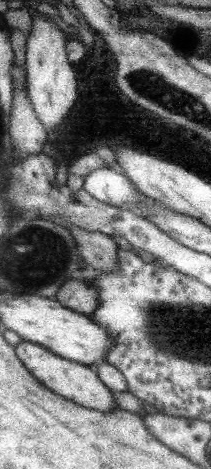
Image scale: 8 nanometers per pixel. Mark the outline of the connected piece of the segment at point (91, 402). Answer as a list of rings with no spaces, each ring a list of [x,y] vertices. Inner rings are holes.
[[[22,340],[16,347],[16,354],[30,374],[38,379],[47,389],[54,391],[58,396],[74,401],[82,407],[110,413],[117,409],[113,392],[102,383],[96,371],[90,366],[84,366],[62,357],[57,357],[50,349],[31,341]]]

